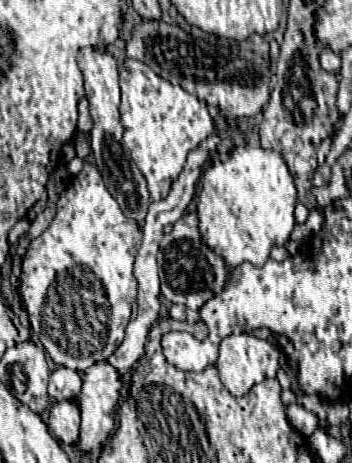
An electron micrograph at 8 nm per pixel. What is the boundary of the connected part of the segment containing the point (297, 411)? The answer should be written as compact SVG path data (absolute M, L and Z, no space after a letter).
M290 404L290 406L286 406L286 416L288 416L290 424L292 424L298 432L302 432L304 436L310 436L310 434L318 428L318 418L316 418L316 414L304 410L300 404Z

